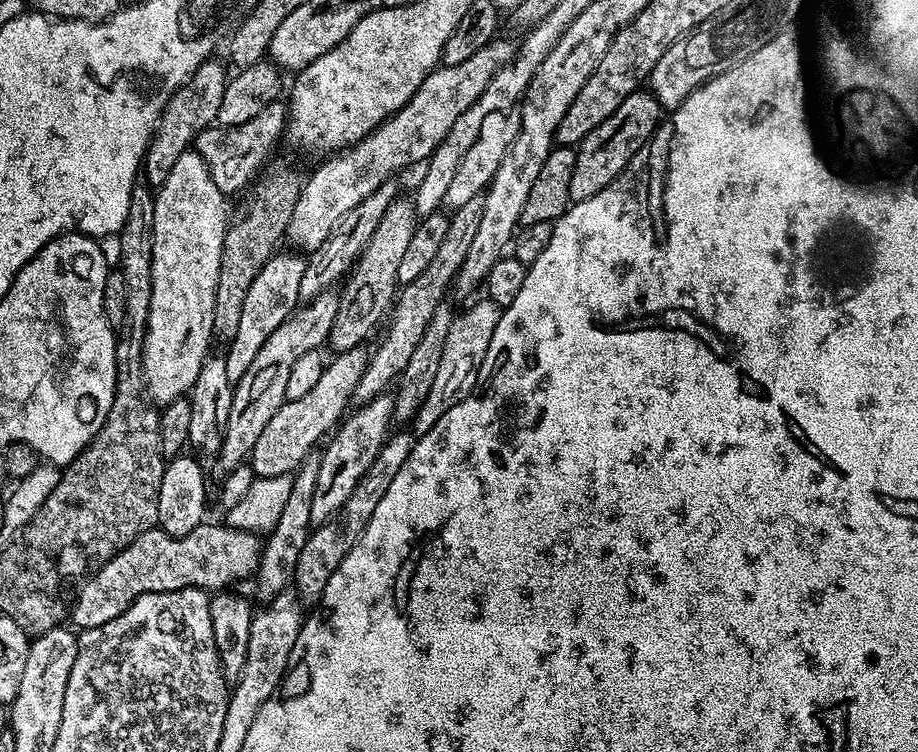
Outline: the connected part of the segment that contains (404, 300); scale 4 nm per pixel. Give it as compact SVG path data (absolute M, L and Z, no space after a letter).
M483 195L470 198L466 206L455 209L448 216L448 229L446 238L442 238L438 255L435 256L434 262L426 266L422 278L414 278L414 282L403 285L399 289L398 295L390 309L390 315L387 317L386 325L388 329L384 332L384 337L376 344L374 351L368 357L368 365L358 382L358 386L352 395L352 404L363 406L369 401L375 399L385 391L384 388L388 383L395 381L400 373L404 371L406 362L410 362L410 354L421 340L422 334L426 331L426 322L434 318L434 310L445 303L444 296L453 287L456 275L460 273L462 262L466 262L466 250L470 250L470 242L474 242L474 233L478 230L478 222L482 222L482 210L484 209Z

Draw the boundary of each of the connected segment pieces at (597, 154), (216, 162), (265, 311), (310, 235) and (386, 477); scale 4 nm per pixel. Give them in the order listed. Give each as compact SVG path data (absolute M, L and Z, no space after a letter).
M637 90L628 95L622 106L618 106L618 110L614 110L614 114L610 114L610 118L606 118L606 122L595 128L576 148L576 161L570 178L570 201L594 198L594 194L619 178L634 154L657 135L656 123L660 115L661 106L651 91Z
M277 102L266 106L266 110L250 118L250 122L242 122L233 128L213 126L196 136L194 151L206 162L214 184L224 191L225 197L232 198L235 192L242 191L244 187L247 189L257 173L265 167L264 159L271 154L272 147L282 140L288 123L288 108L282 105Z
M287 251L273 254L266 262L266 266L258 270L258 278L254 278L254 283L246 294L246 303L242 305L238 334L234 334L234 338L227 341L228 352L223 353L226 362L226 378L230 378L234 386L242 378L242 374L250 370L250 362L254 362L258 350L262 350L266 338L270 338L270 334L274 334L274 330L278 330L278 326L282 326L282 322L286 322L301 303L298 286L302 283L302 270L306 270L306 259L295 251Z
M497 38L490 41L482 50L477 50L466 62L458 62L458 66L438 66L418 86L418 90L388 120L384 120L369 136L356 144L350 145L335 154L329 155L325 164L320 164L312 172L312 177L303 181L298 202L294 202L294 214L290 214L287 243L293 249L304 254L311 254L330 238L334 226L362 198L370 198L370 194L382 186L382 182L393 179L403 168L411 164L423 165L441 142L450 134L450 126L478 102L482 90L490 86L494 74L507 66L518 55L517 41Z
M400 432L397 436L389 435L380 448L378 458L374 458L374 462L366 470L358 486L354 486L354 494L350 494L350 498L342 502L339 510L326 523L315 525L308 533L306 546L302 546L302 554L298 554L298 566L294 577L294 592L301 605L319 605L326 590L326 582L330 582L330 574L334 574L334 570L342 566L342 558L346 558L346 554L354 550L358 538L362 538L378 502L382 502L382 494L390 490L390 482L394 482L394 474L402 470L402 462L406 462L413 443L414 436L408 432Z

